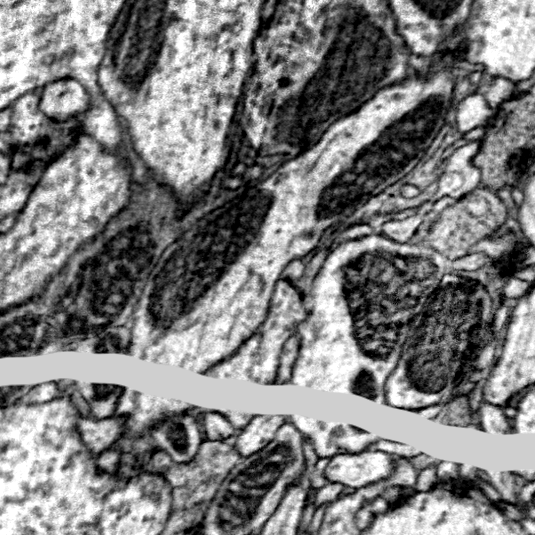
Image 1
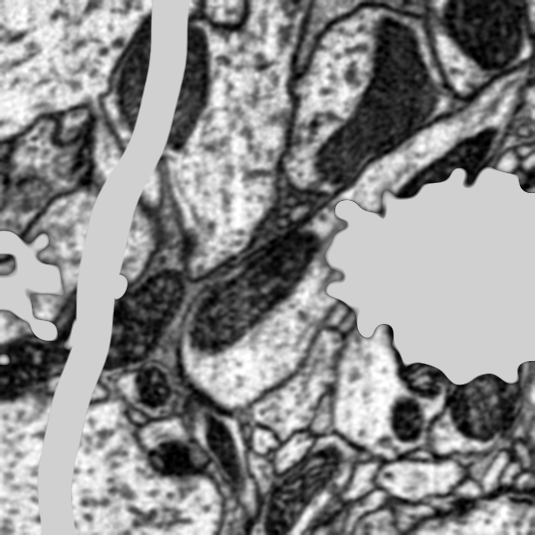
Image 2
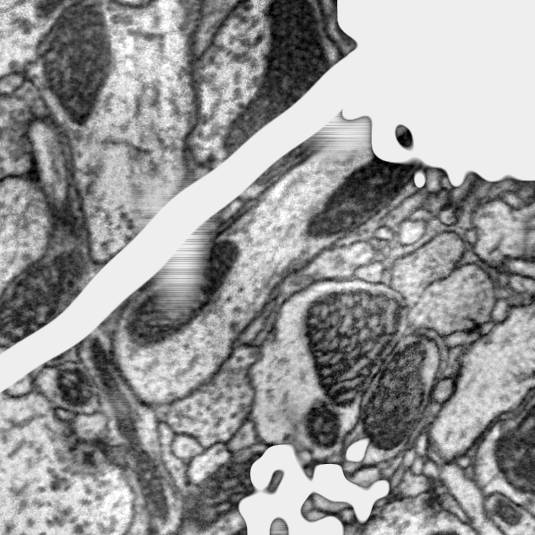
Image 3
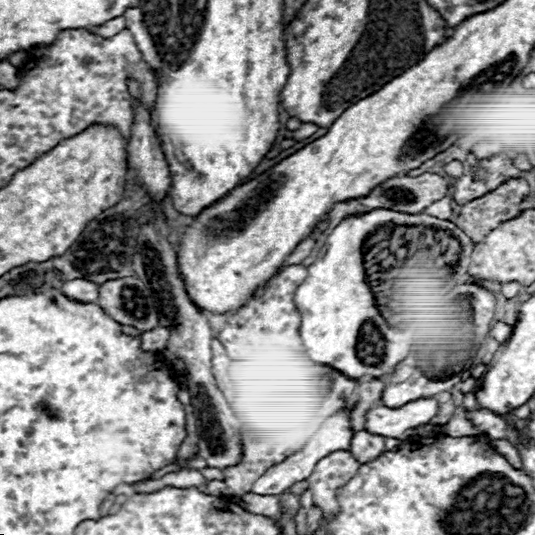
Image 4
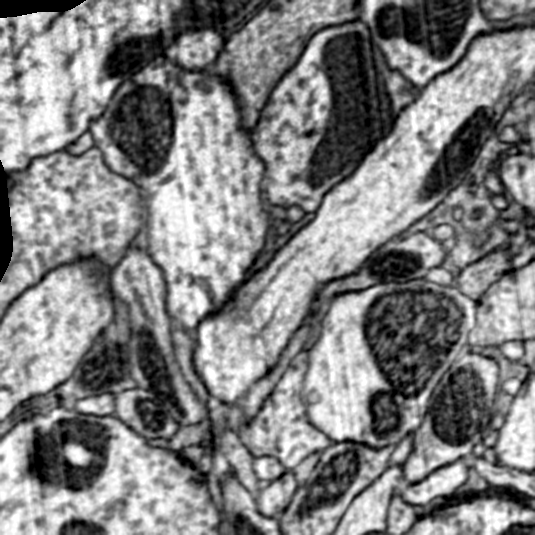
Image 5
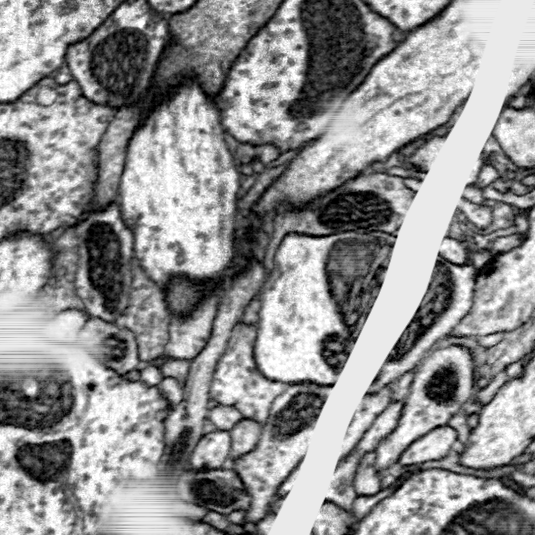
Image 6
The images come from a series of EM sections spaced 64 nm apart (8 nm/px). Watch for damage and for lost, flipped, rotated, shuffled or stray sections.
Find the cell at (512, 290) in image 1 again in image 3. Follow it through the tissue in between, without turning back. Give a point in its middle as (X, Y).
(455, 340)

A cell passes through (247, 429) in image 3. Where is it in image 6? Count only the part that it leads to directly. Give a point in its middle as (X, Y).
(245, 437)

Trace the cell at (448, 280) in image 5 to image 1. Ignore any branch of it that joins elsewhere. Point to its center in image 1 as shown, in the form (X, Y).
(401, 232)

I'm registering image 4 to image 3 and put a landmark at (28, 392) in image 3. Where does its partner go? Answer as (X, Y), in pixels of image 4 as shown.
(86, 308)

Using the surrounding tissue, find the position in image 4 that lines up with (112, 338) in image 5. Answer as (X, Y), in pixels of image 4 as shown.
(112, 220)

